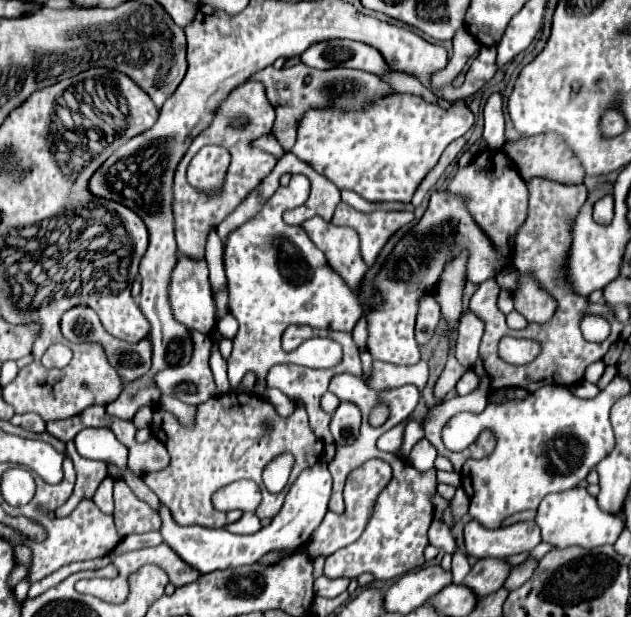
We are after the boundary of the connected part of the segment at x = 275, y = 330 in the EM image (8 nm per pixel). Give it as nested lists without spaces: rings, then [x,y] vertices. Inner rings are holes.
[[[294,174],[290,184],[286,188],[280,186],[254,218],[232,230],[224,246],[230,314],[238,320],[234,348],[228,358],[228,378],[232,386],[238,386],[246,372],[254,372],[254,394],[260,398],[264,398],[268,370],[286,362],[280,338],[288,326],[308,324],[312,328],[350,332],[362,316],[362,306],[352,288],[328,266],[326,256],[314,246],[302,226],[288,226],[282,220],[282,212],[304,204],[308,194],[308,178]]]

